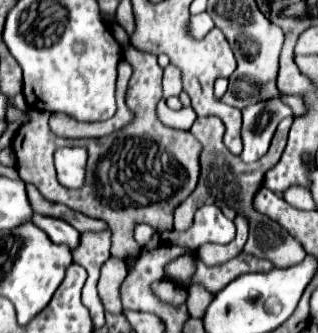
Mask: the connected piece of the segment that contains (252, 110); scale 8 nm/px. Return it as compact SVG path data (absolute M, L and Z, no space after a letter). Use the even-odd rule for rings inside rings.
M281 98L261 100L257 104L243 108L241 160L255 162L257 158L261 158L269 148L269 142L275 134L277 124L281 122L281 118L287 118L287 116L293 116L293 112Z

